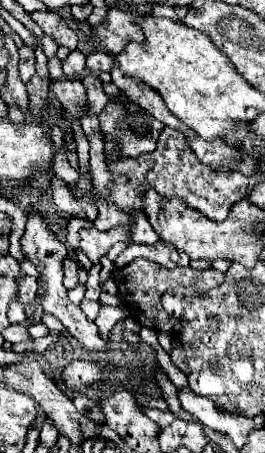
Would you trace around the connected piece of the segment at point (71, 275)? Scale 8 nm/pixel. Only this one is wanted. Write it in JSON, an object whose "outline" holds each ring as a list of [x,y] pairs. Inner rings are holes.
{"outline":[[[66,258],[62,268],[64,268],[64,286],[70,290],[70,288],[74,288],[78,284],[78,264],[74,260]]]}

